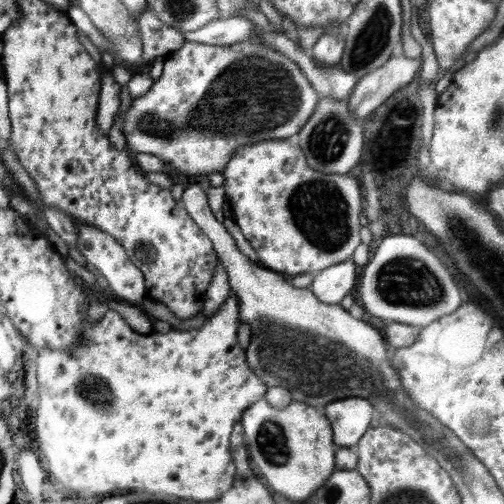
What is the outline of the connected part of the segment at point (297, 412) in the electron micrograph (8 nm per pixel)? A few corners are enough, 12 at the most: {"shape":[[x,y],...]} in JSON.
{"shape":[[265,396],[242,413],[268,486],[312,500],[335,471],[325,414]]}

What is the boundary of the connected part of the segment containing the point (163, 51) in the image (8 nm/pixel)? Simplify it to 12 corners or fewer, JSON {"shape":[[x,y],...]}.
{"shape":[[141,12],[141,62],[168,56],[186,42],[184,32]]}

